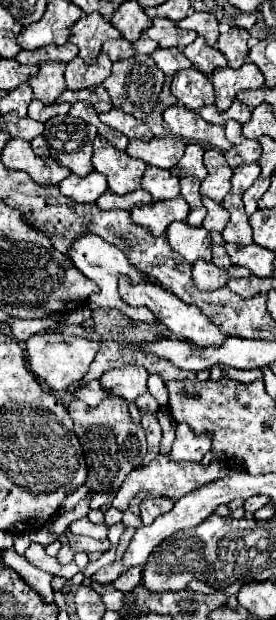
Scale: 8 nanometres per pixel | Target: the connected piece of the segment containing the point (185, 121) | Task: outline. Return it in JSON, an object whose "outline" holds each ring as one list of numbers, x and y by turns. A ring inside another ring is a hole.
{"outline":[[176,104,174,108,166,108,164,122,170,126,174,136,186,138,188,142,196,142,222,152,232,148,232,144,224,136,224,126,214,126,206,122,198,112,192,112,182,104]]}

